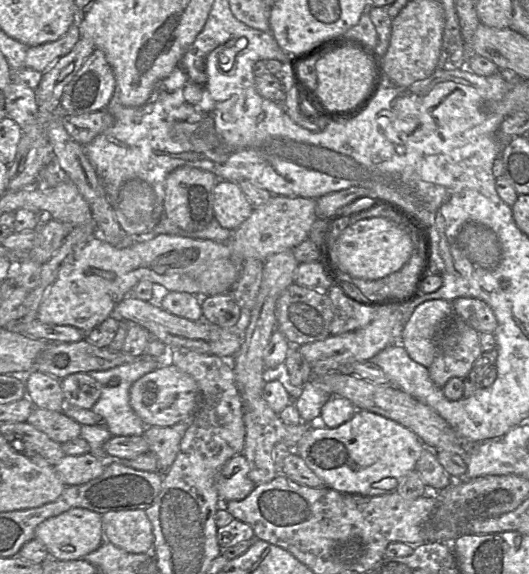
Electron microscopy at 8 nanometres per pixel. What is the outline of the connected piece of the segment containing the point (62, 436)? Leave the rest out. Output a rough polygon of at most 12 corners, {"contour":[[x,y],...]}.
{"contour":[[34,407],[27,423],[59,444],[81,425],[62,411]]}

